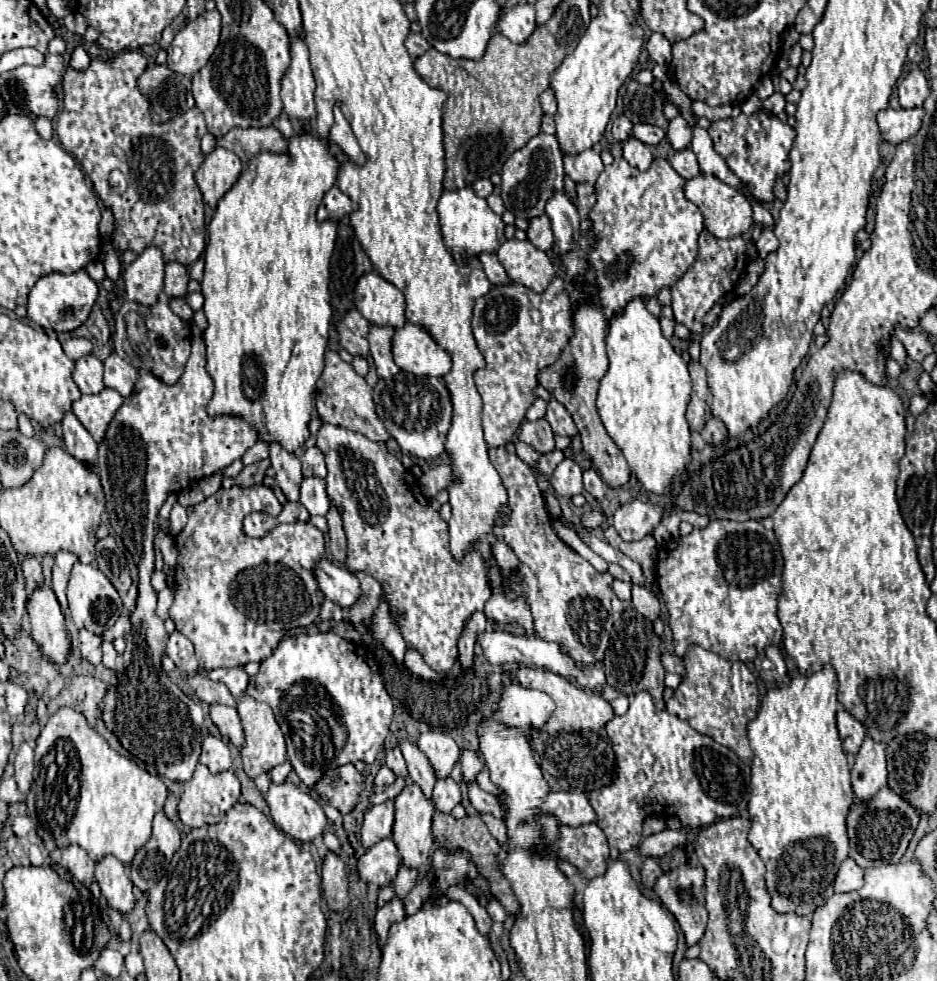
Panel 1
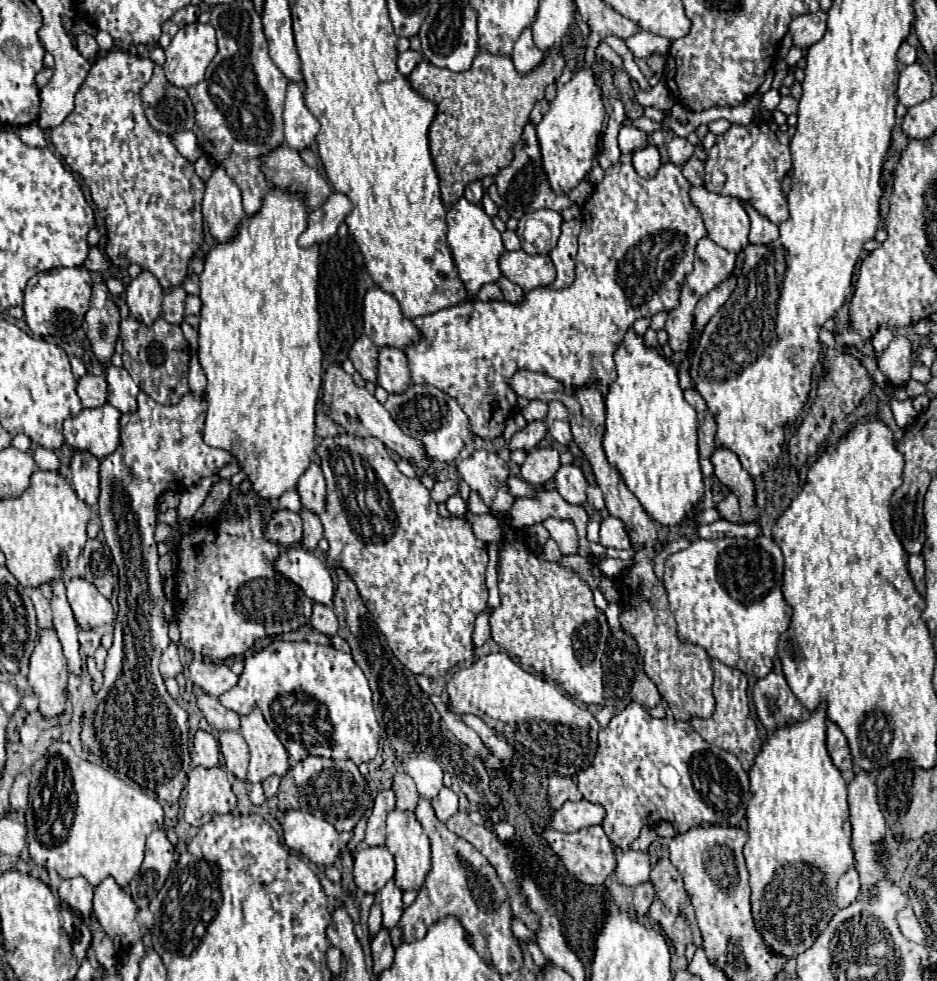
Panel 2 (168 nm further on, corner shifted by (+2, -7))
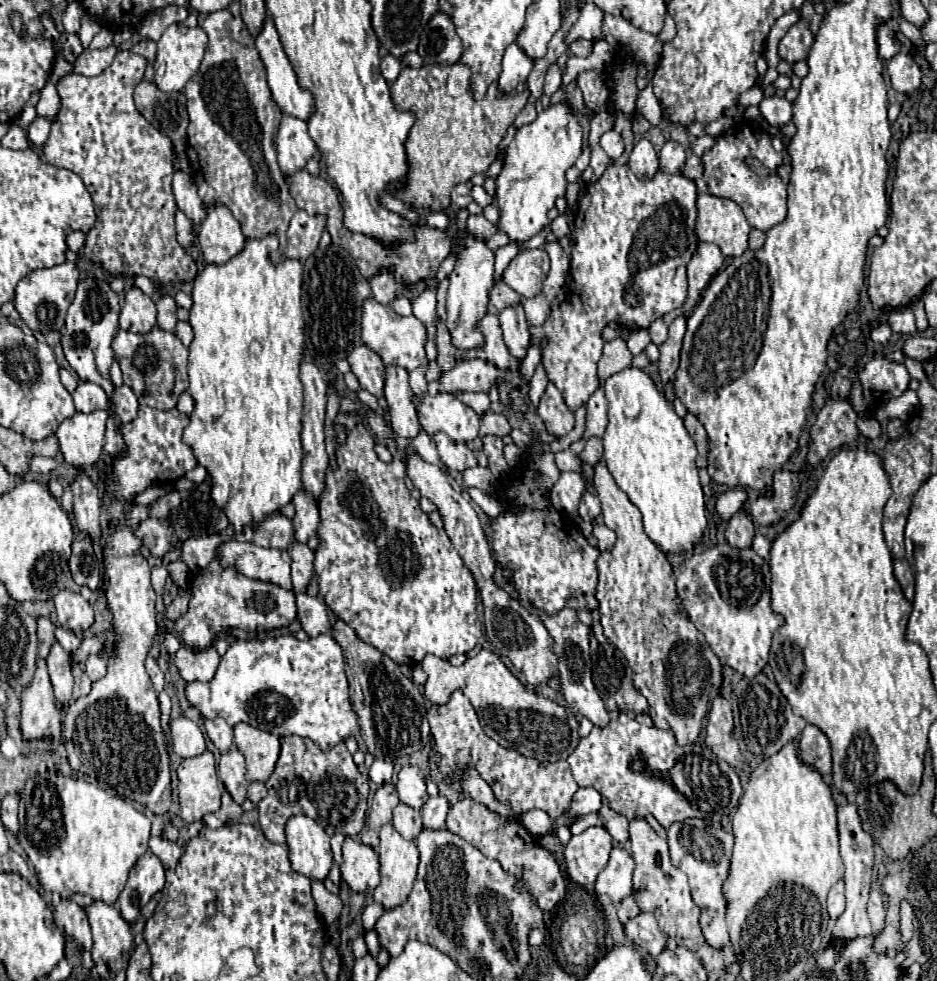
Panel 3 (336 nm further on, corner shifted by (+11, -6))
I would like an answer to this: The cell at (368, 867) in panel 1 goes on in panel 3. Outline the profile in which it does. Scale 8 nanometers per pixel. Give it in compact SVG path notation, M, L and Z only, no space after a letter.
M348 836L342 846L342 856L344 862L340 864L340 872L350 890L370 892L380 884L378 854L370 846Z

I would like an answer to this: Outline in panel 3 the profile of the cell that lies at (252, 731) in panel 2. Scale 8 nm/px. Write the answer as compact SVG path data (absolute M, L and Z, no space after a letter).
M240 722L234 726L234 744L246 758L246 778L250 782L266 782L280 754L280 738Z

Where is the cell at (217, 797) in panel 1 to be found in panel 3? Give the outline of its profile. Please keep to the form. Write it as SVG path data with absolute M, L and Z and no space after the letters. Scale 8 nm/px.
M212 752L184 758L176 770L180 790L180 818L184 822L202 820L204 814L220 808L220 788L216 760Z

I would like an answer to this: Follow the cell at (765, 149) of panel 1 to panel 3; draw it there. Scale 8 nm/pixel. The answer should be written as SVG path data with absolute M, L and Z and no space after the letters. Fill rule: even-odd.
M738 124L730 132L722 134L708 152L704 152L702 162L704 162L704 176L702 180L696 182L700 192L734 200L744 210L752 228L768 232L772 226L780 224L786 218L786 184L776 174L776 168L782 164L782 154L778 154L772 148L766 130L754 124ZM748 158L760 162L770 174L760 176L752 172Z

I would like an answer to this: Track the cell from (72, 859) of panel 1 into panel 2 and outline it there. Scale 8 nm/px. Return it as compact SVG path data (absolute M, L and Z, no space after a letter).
M75 877L69 881L61 879L59 897L73 911L77 911L81 915L89 915L91 913L91 901L93 901L93 885L85 877Z

